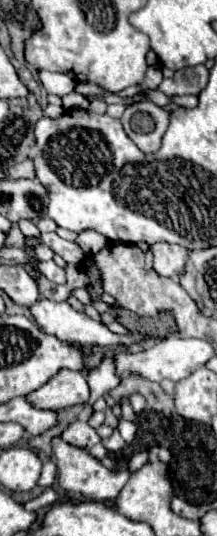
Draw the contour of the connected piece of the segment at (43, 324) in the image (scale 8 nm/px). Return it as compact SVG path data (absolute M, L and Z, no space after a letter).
M38 300L34 306L30 306L30 312L34 316L34 320L38 322L38 326L46 332L46 334L52 334L56 336L58 340L64 340L64 342L72 342L72 344L82 344L82 346L92 346L92 344L98 344L98 346L132 346L136 342L142 342L146 340L148 336L142 334L142 332L128 332L128 334L114 334L110 332L102 322L96 322L92 318L88 318L84 312L72 308L68 302L54 302L54 300Z

